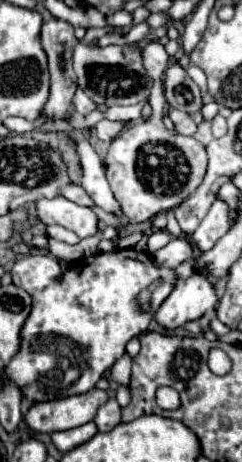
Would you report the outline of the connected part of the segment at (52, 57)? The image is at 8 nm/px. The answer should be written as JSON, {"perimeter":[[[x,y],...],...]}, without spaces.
{"perimeter":[[[52,18],[42,24],[40,40],[42,40],[42,48],[48,56],[48,70],[50,70],[50,96],[48,96],[48,102],[44,104],[40,116],[46,120],[70,118],[70,114],[74,112],[74,94],[76,94],[76,74],[72,70],[72,50],[78,40],[74,36],[74,28],[64,20]]]}

